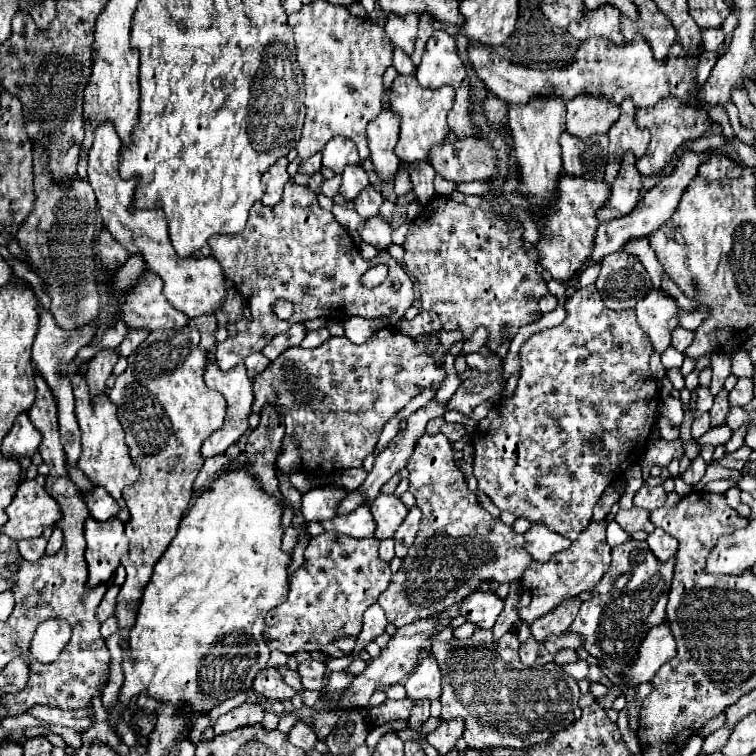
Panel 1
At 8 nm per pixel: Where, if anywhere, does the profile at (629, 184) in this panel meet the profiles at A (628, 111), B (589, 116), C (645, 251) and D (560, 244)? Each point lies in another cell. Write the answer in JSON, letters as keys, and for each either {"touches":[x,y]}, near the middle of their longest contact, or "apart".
{"A":{"touches":[620,163]},"B":"apart","C":"apart","D":{"touches":[602,205]}}

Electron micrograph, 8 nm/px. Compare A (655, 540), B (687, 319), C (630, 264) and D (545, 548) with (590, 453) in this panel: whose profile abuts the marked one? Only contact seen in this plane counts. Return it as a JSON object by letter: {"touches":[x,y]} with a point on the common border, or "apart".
{"A":"apart","B":"apart","C":{"touches":[605,304]},"D":{"touches":[553,530]}}

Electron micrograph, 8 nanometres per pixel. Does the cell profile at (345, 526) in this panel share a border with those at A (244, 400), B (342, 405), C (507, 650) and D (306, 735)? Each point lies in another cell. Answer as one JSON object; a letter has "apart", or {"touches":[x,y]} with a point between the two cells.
{"A":"apart","B":"apart","C":"apart","D":"apart"}

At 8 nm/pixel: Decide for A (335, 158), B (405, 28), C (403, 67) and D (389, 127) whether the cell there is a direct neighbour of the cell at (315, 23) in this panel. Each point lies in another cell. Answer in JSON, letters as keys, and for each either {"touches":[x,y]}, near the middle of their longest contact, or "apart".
{"A":{"touches":[349,139]},"B":{"touches":[388,37]},"C":{"touches":[392,56]},"D":{"touches":[369,122]}}

